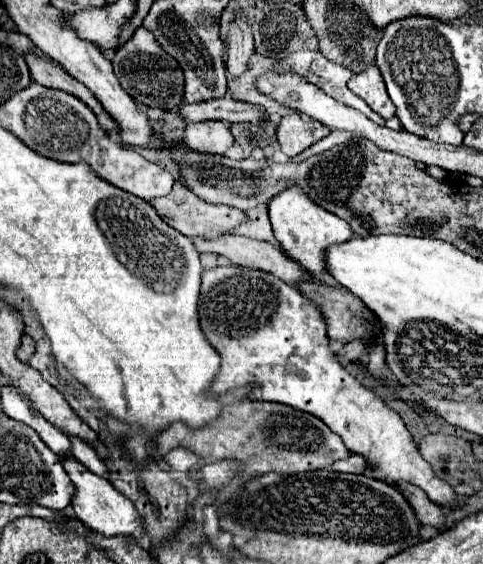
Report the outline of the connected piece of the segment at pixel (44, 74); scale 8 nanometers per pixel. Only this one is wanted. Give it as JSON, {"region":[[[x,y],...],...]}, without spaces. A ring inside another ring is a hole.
{"region":[[[31,51],[25,55],[25,63],[27,63],[29,71],[31,71],[31,79],[33,81],[37,81],[37,83],[41,83],[45,87],[63,89],[63,91],[73,93],[75,97],[79,97],[85,105],[89,105],[93,109],[93,113],[97,115],[97,119],[99,119],[99,123],[101,123],[101,127],[105,131],[117,129],[113,119],[99,105],[99,101],[83,87],[83,83],[79,83],[71,75],[67,75],[65,69],[59,63],[55,63],[53,59],[47,59],[47,57],[35,57],[35,53],[31,53]]]}

